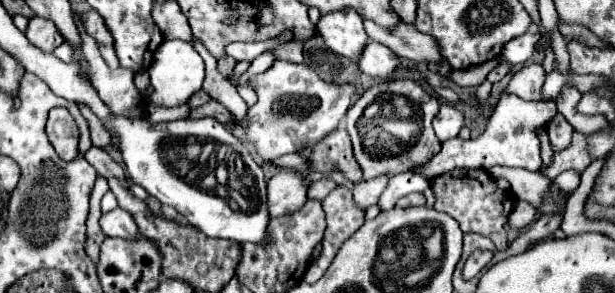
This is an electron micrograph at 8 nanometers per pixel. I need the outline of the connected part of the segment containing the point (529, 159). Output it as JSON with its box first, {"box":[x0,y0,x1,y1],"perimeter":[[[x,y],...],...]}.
{"box":[414,94,556,178],"perimeter":[[[502,94],[494,114],[488,122],[486,132],[476,140],[462,140],[460,136],[450,138],[442,144],[442,150],[424,162],[422,166],[414,166],[414,174],[424,174],[426,178],[434,178],[438,174],[446,174],[454,168],[484,168],[490,170],[492,166],[512,166],[512,168],[526,168],[538,172],[540,168],[540,142],[536,136],[538,126],[546,126],[556,114],[554,102],[526,102],[522,98],[514,98],[514,94]]]}

